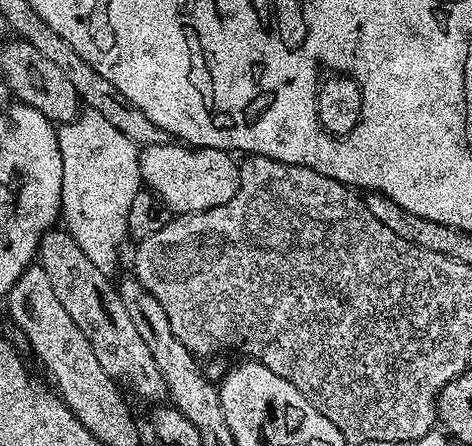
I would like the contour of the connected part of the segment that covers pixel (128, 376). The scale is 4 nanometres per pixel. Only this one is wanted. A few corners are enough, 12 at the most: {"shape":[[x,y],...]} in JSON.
{"shape":[[63,227],[37,264],[105,375],[150,403],[167,384],[116,282]]}

